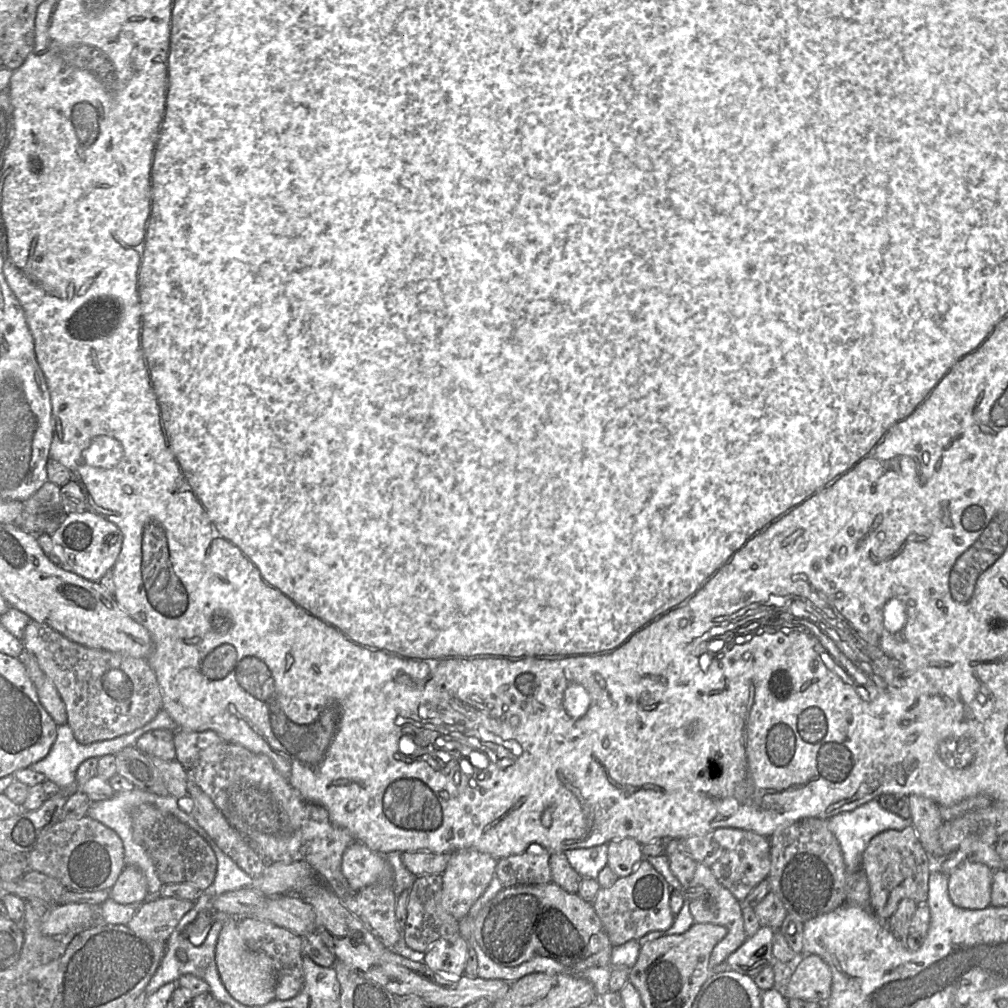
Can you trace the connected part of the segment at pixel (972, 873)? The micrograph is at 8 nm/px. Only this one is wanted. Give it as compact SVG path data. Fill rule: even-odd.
M965 861L948 875L951 901L964 909L984 909L991 904L994 870L986 864Z

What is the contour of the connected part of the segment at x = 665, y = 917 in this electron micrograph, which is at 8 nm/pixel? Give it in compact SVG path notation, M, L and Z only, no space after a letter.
M646 858L630 875L618 877L609 887L600 887L592 905L613 947L638 940L652 931L670 928L675 919L670 909L671 890L665 878Z

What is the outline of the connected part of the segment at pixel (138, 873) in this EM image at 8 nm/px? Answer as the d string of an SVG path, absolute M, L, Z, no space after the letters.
M133 865L125 866L109 891L110 898L119 904L142 903L149 894L144 873Z

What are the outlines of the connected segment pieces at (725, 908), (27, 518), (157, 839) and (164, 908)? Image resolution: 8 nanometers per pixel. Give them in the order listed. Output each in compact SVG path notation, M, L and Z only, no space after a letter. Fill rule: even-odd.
M721 884L692 900L690 912L695 923L712 923L727 929L727 934L711 953L710 969L724 963L747 939L740 902Z
M48 480L22 502L21 515L14 524L33 535L42 533L51 535L58 529L63 519L60 486Z
M141 804L131 813L134 840L151 858L163 884L188 883L207 893L217 873L217 857L209 843L187 824L153 804Z
M160 897L144 902L127 926L142 937L166 941L193 906L194 901Z

